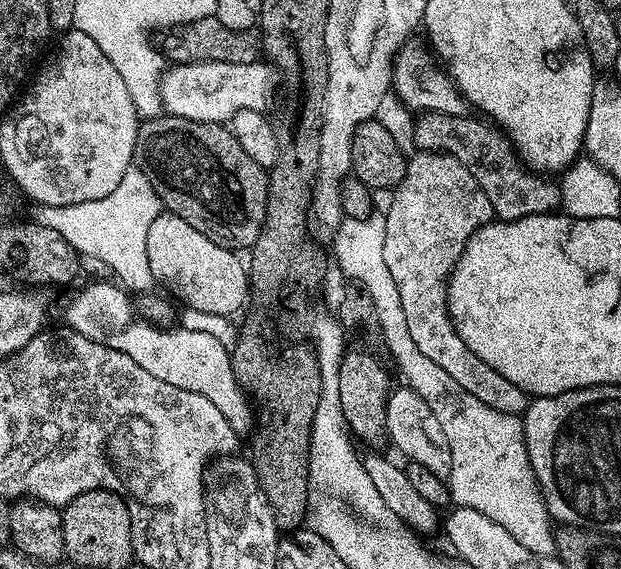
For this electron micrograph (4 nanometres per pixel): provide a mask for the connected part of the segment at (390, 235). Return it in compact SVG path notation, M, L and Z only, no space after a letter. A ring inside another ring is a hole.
M418 151L407 158L404 181L393 188L390 197L390 208L384 211L384 262L392 273L392 281L396 281L396 290L400 292L400 305L404 309L412 341L416 341L416 346L420 348L420 353L424 353L424 357L436 361L436 365L440 365L440 369L450 374L462 388L468 389L472 397L484 401L484 405L492 405L492 409L500 409L500 413L521 416L528 402L526 392L512 385L512 381L504 381L504 377L500 377L496 369L484 365L484 361L480 361L480 357L476 357L476 353L472 353L472 349L468 349L468 345L460 341L460 333L456 333L446 304L446 284L450 281L450 274L454 272L459 257L464 253L464 245L468 245L476 229L495 218L484 190L453 155L441 151Z

